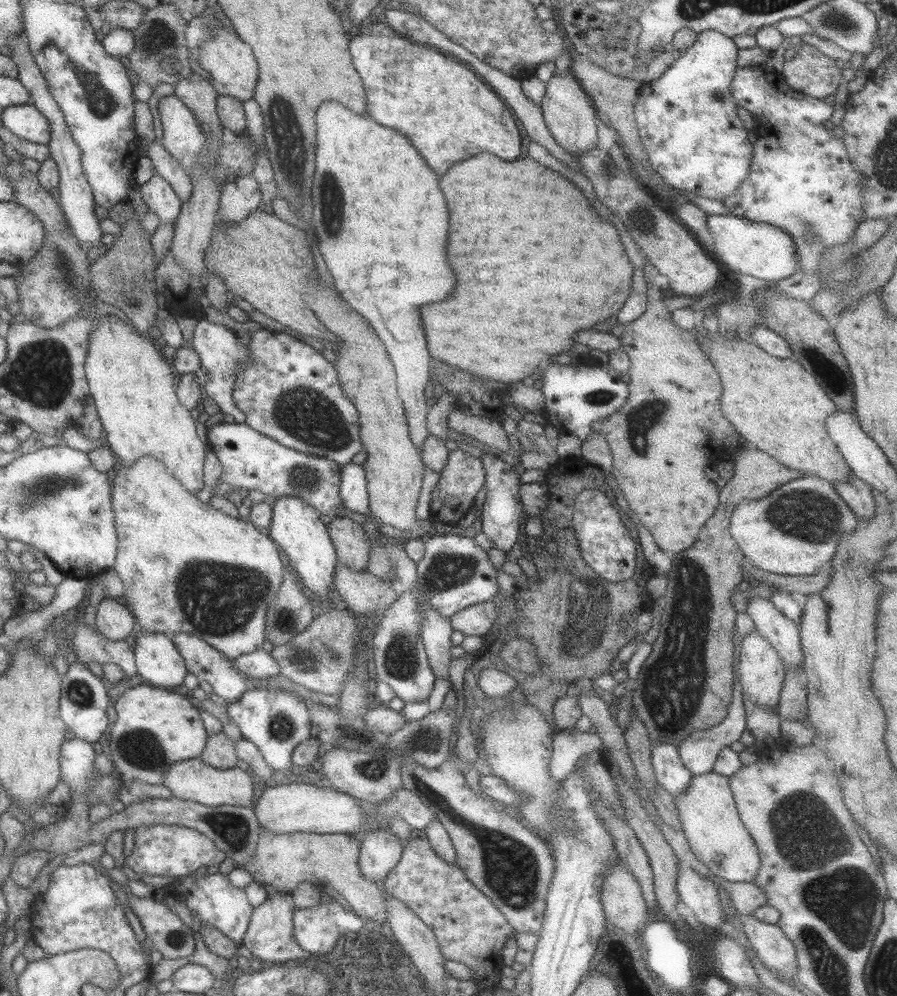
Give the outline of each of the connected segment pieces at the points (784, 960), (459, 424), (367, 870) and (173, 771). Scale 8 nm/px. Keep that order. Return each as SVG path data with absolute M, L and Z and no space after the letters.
M751 914L742 921L745 936L764 966L796 978L797 950L777 923L762 922Z
M456 409L448 414L447 423L450 430L472 436L472 438L476 438L494 449L499 448L506 452L512 448L508 443L508 434L497 419L482 418L462 409Z
M380 829L367 834L360 843L361 875L372 882L383 882L402 858L405 842L389 830Z
M200 758L182 760L174 763L166 771L164 785L170 788L174 797L196 801L204 806L245 806L252 807L254 802L254 782L252 776L240 767L214 768Z

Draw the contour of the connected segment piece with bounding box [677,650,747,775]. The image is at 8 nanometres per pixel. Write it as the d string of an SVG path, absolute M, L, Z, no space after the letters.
M737 650L734 652L732 658L733 672L734 672L734 684L732 689L732 701L729 706L728 714L724 717L724 720L716 726L707 728L706 730L696 731L690 733L688 738L684 738L684 741L680 742L677 746L679 751L680 759L684 763L684 766L691 770L694 775L707 773L713 770L714 763L720 752L730 746L732 743L738 741L741 737L742 732L747 729L746 724L746 711L743 703L743 690L740 684L740 652Z

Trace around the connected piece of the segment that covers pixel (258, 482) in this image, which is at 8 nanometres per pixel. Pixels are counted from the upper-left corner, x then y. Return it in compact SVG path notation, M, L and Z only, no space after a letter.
M222 421L208 428L207 436L209 446L223 466L219 484L213 489L214 495L225 497L227 492L232 491L246 494L250 490L260 490L276 499L281 496L297 496L320 514L340 517L338 507L343 506L339 495L342 467L337 462L288 448L246 423Z

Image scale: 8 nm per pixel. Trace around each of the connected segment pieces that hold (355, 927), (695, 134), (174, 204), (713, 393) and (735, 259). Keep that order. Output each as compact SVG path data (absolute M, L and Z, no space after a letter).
M335 898L318 906L295 909L293 925L295 939L302 950L312 954L330 953L340 934L358 932L363 927L354 911L348 911Z
M706 29L696 37L695 44L691 44L666 69L663 76L650 81L653 93L640 95L640 100L635 104L639 136L655 174L674 189L722 203L724 198L736 194L738 186L750 170L750 160L754 156L754 144L750 143L748 130L738 117L737 100L731 91L731 82L738 68L738 49L732 37L717 30Z
M154 173L143 186L138 188L148 208L159 216L161 223L176 224L177 216L182 212L182 203L169 182L160 174Z
M656 302L654 307L648 306L646 311L640 315L639 318L632 322L624 323L624 332L619 341L621 342L622 349L627 352L630 359L630 382L628 385L629 395L628 400L618 409L612 416L609 416L606 420L599 420L594 422L592 428L594 432L599 432L609 442L609 449L613 454L613 469L611 472L615 476L619 488L622 491L625 499L627 500L631 510L633 510L640 522L652 533L657 545L667 554L675 556L692 546L699 538L701 528L706 524L706 521L714 514L716 507L719 503L719 492L721 482L714 482L708 478L704 468L706 464L710 462L712 456L716 454L726 454L722 444L727 442L727 438L731 434L735 434L735 426L723 415L722 404L720 398L722 398L723 386L718 376L716 367L708 360L706 353L701 349L696 335L693 331L682 330L679 326L674 324L672 319L672 313L666 309L664 303Z
M728 214L707 215L706 228L713 240L716 258L737 274L749 274L772 282L800 271L794 241L781 228Z

